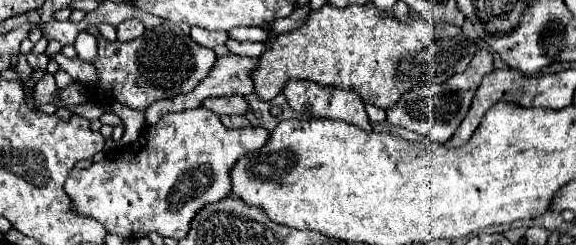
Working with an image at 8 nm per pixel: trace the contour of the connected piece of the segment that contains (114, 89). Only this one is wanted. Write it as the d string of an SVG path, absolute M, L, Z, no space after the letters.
M160 24L146 28L140 38L124 44L118 40L108 42L98 36L98 56L94 66L100 80L96 94L102 94L102 98L116 98L134 110L146 110L156 100L192 92L196 84L210 74L216 60L218 56L214 50L198 46L180 24Z

